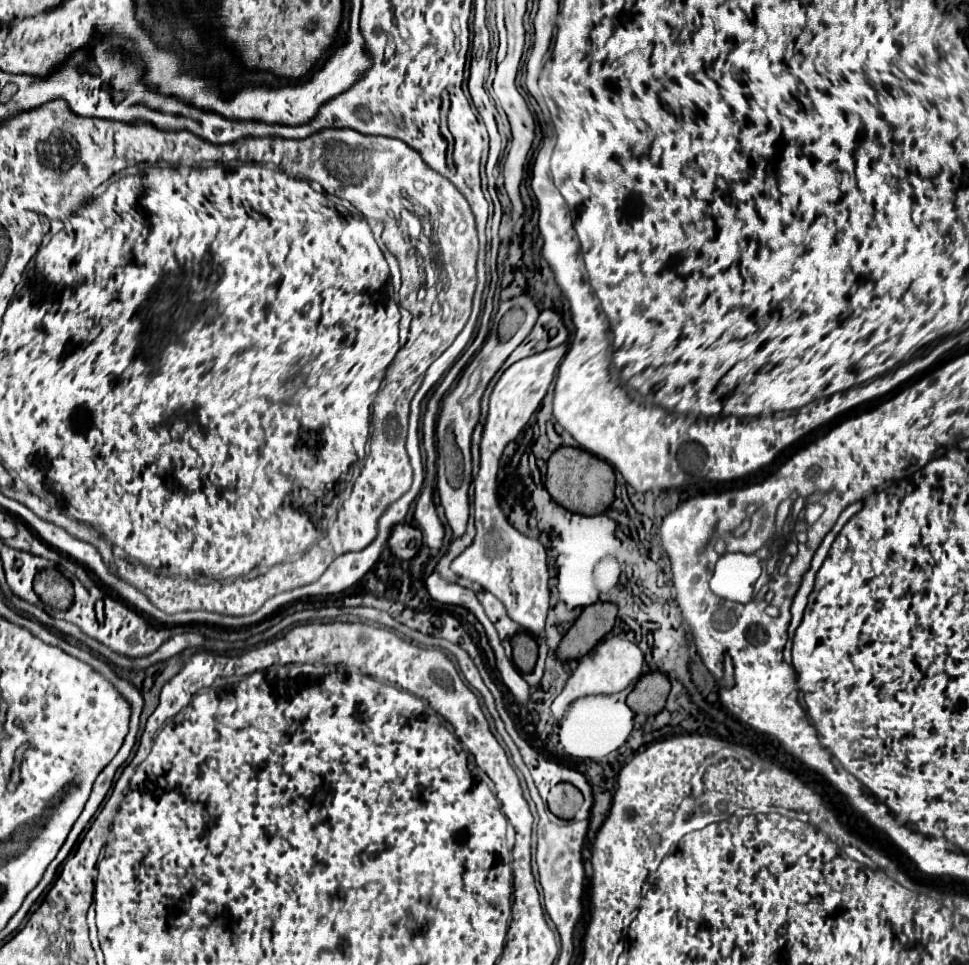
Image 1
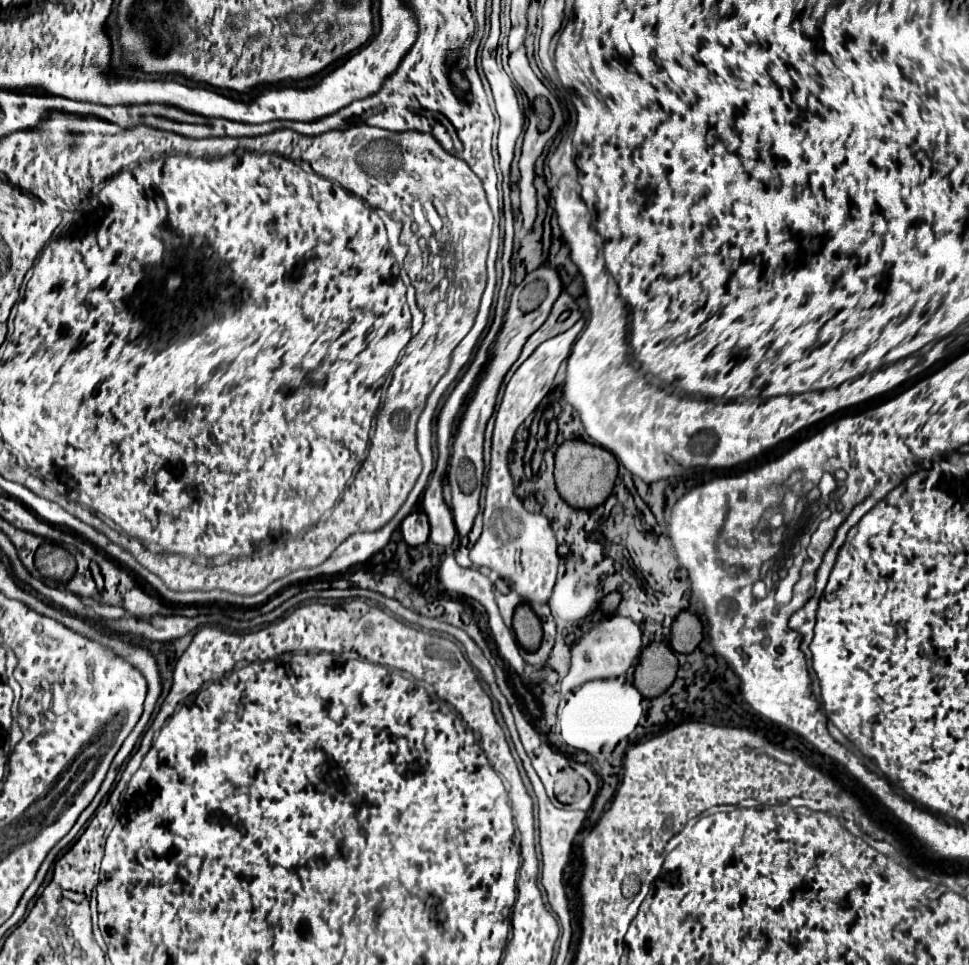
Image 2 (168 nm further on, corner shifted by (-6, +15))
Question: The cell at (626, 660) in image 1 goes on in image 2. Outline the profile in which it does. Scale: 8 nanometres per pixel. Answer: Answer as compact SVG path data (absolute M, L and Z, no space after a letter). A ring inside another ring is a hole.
M620 614L606 616L604 620L596 622L574 646L572 646L572 666L568 676L562 682L562 692L568 692L576 686L582 686L596 678L616 678L628 672L640 656L642 650L642 632L640 628Z

